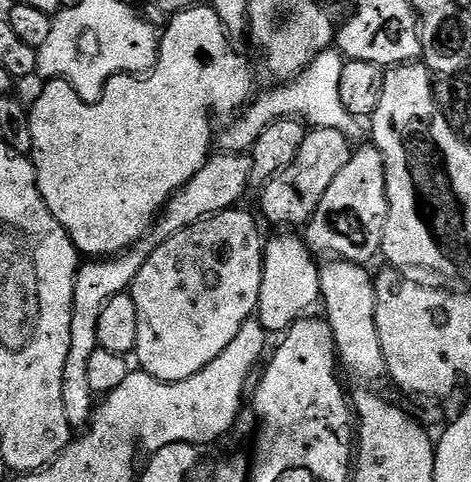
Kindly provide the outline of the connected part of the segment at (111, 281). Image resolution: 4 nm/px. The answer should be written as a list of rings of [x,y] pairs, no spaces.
[[[225,150],[219,153],[219,156],[218,153],[211,155],[206,165],[163,208],[154,222],[153,242],[150,238],[143,238],[133,248],[127,248],[117,256],[94,258],[79,267],[72,294],[72,342],[68,346],[68,362],[64,362],[64,382],[60,385],[64,397],[64,418],[68,418],[71,429],[85,429],[96,407],[96,393],[88,382],[88,361],[99,347],[96,330],[100,330],[100,314],[104,314],[104,306],[108,306],[108,302],[112,302],[116,294],[129,289],[140,266],[144,266],[146,259],[154,253],[156,245],[163,244],[168,238],[172,238],[172,234],[192,226],[198,220],[204,220],[218,212],[227,212],[239,203],[238,199],[246,191],[251,191],[251,157],[241,152]]]

